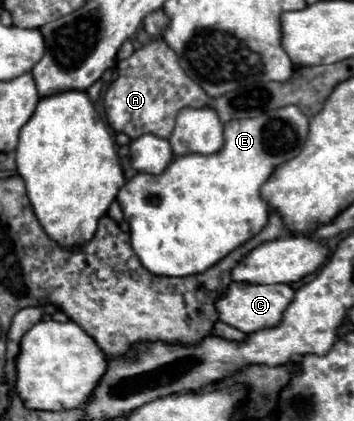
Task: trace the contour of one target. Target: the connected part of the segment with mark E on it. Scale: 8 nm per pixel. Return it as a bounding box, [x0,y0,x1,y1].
[118,105,308,277]

